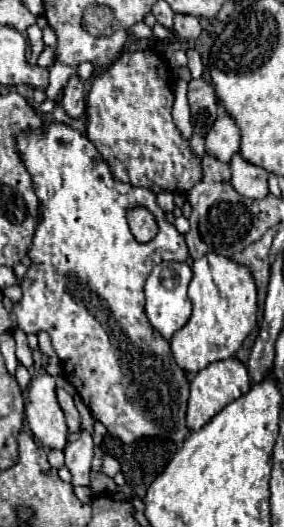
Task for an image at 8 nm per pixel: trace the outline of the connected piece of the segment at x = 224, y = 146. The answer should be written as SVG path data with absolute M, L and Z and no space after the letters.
M229 114L219 116L215 126L205 136L207 152L211 152L211 156L215 156L217 160L223 160L225 164L229 164L231 156L239 152L239 142L241 142L239 128Z

